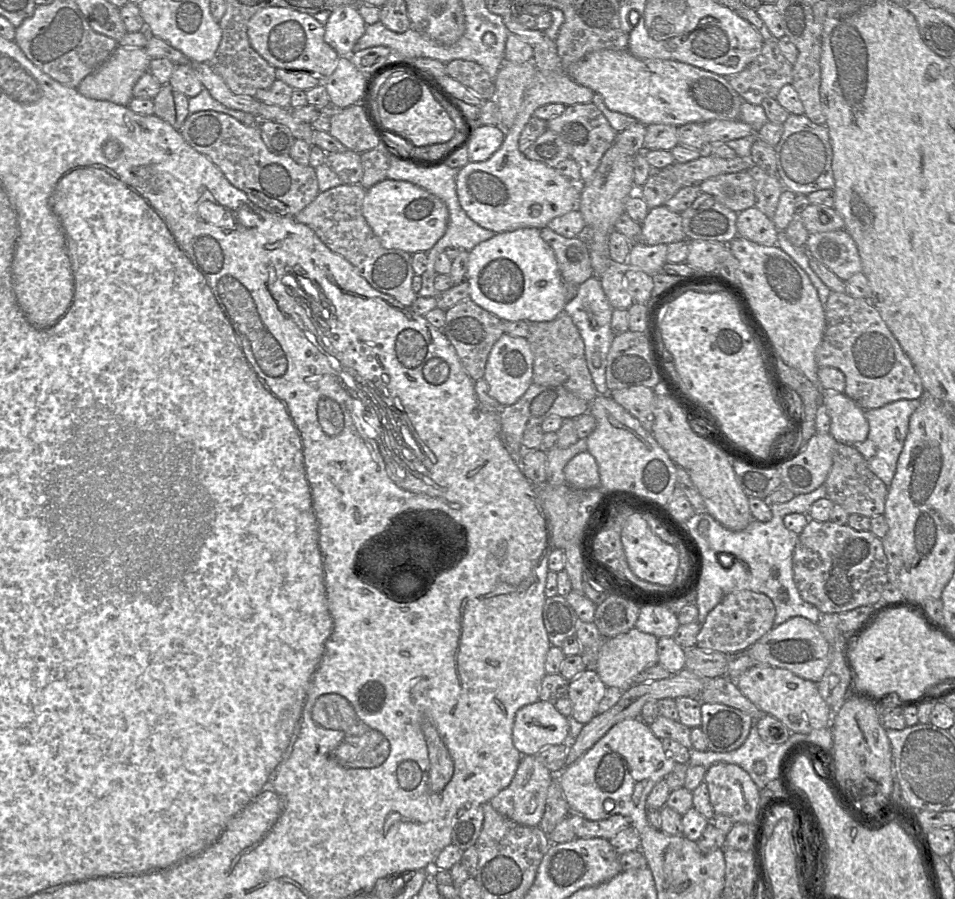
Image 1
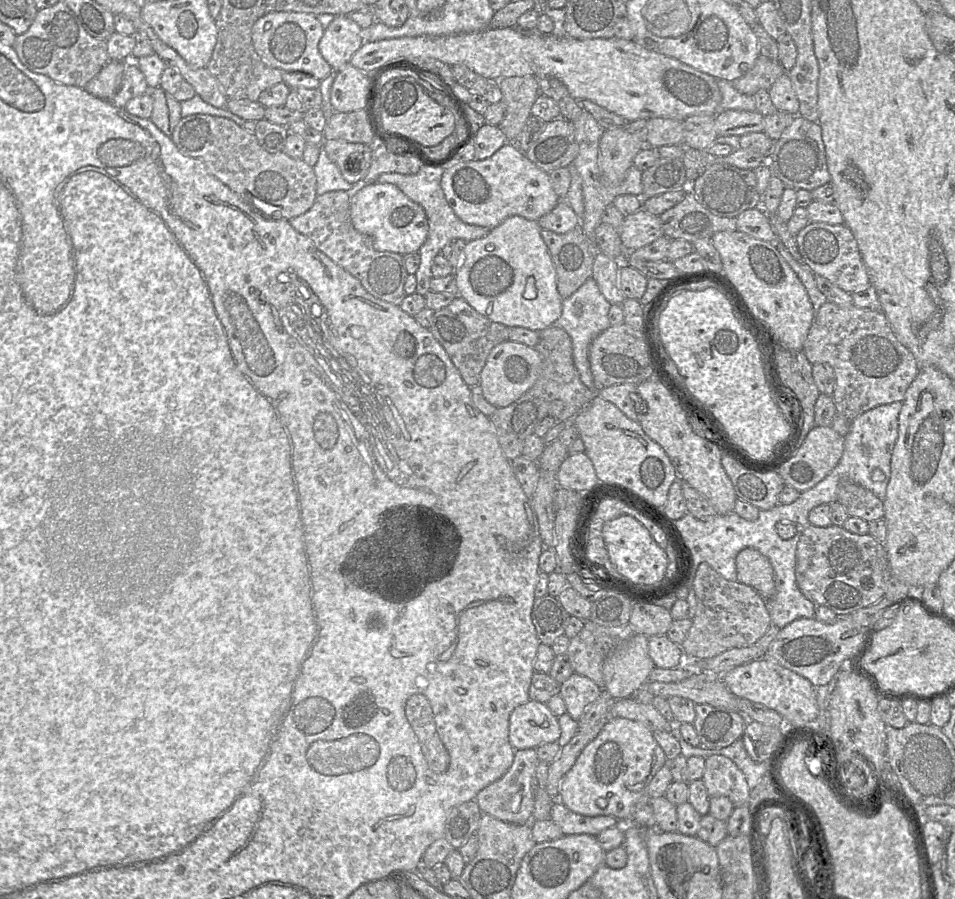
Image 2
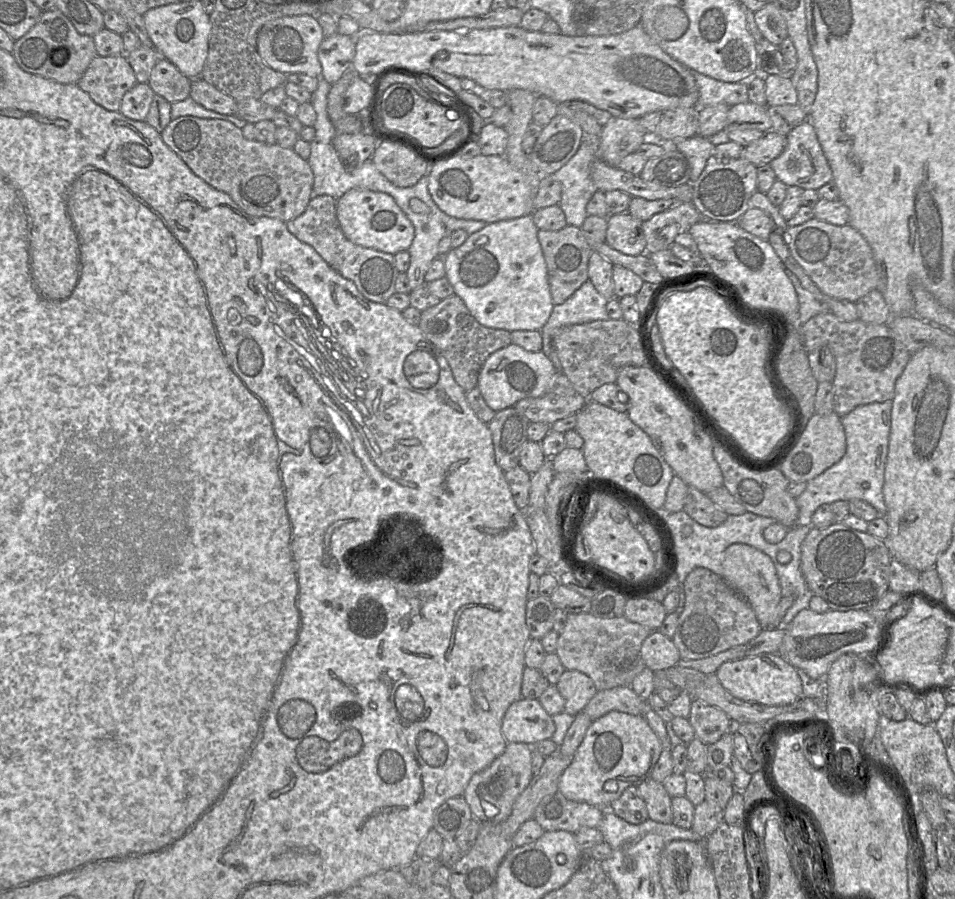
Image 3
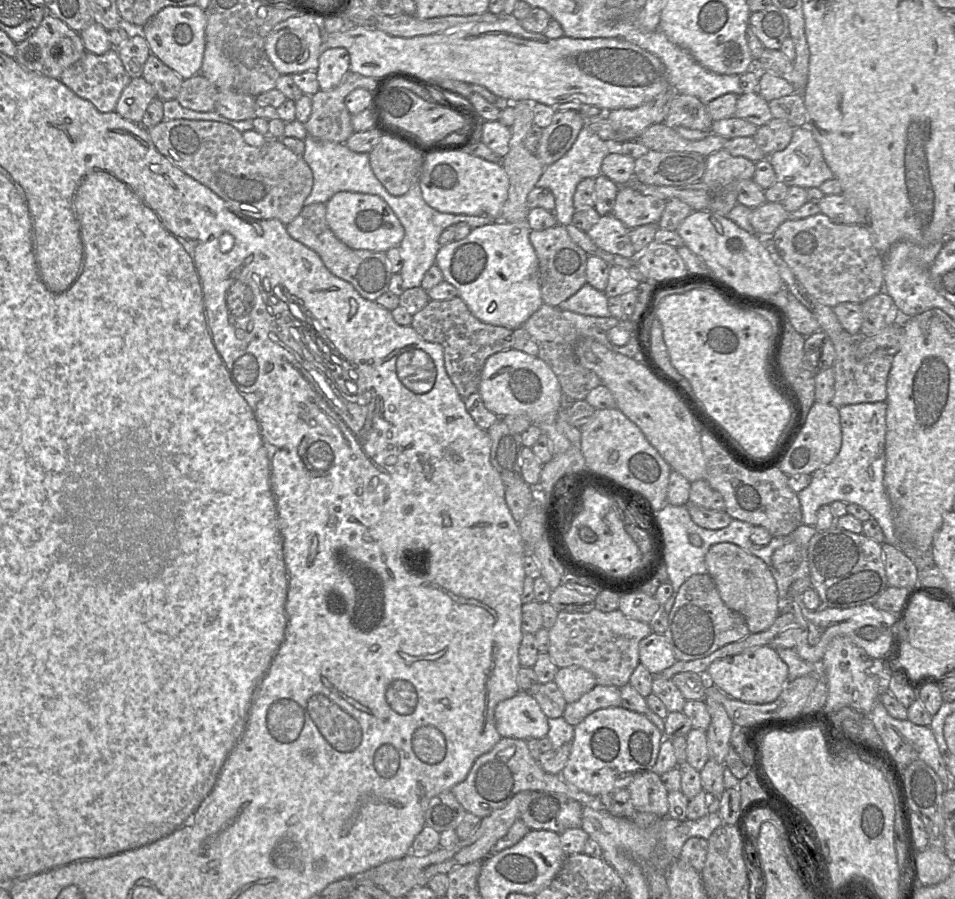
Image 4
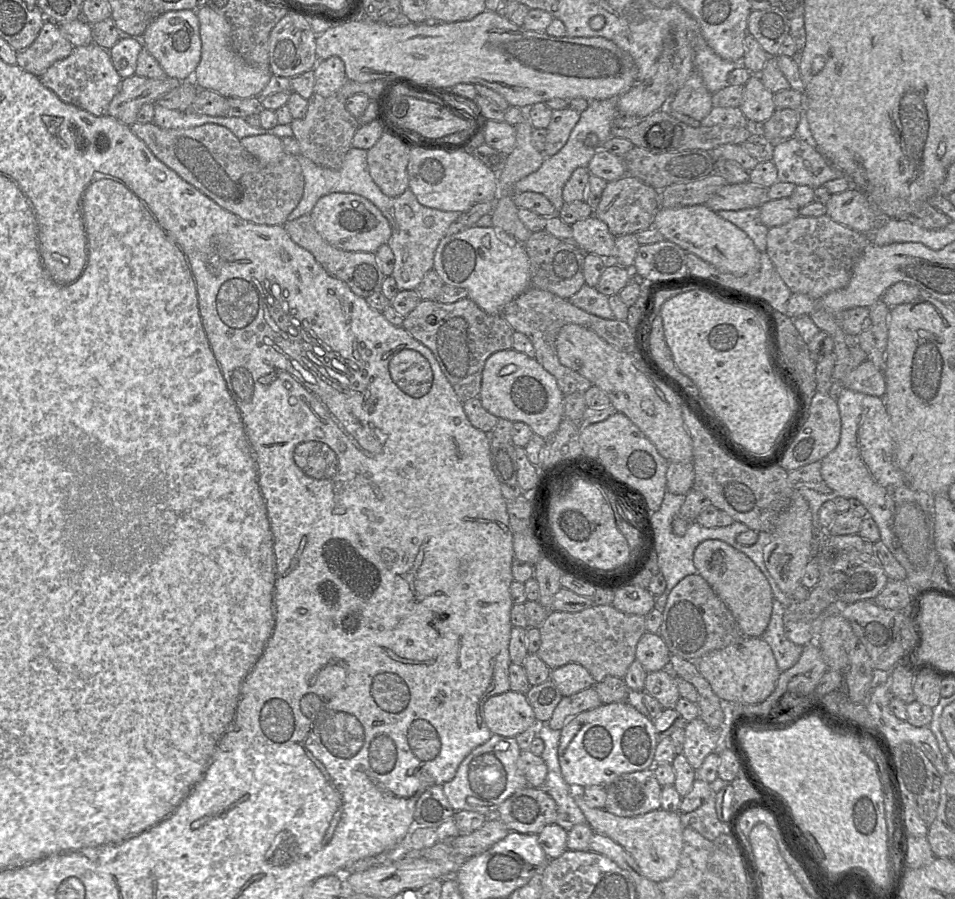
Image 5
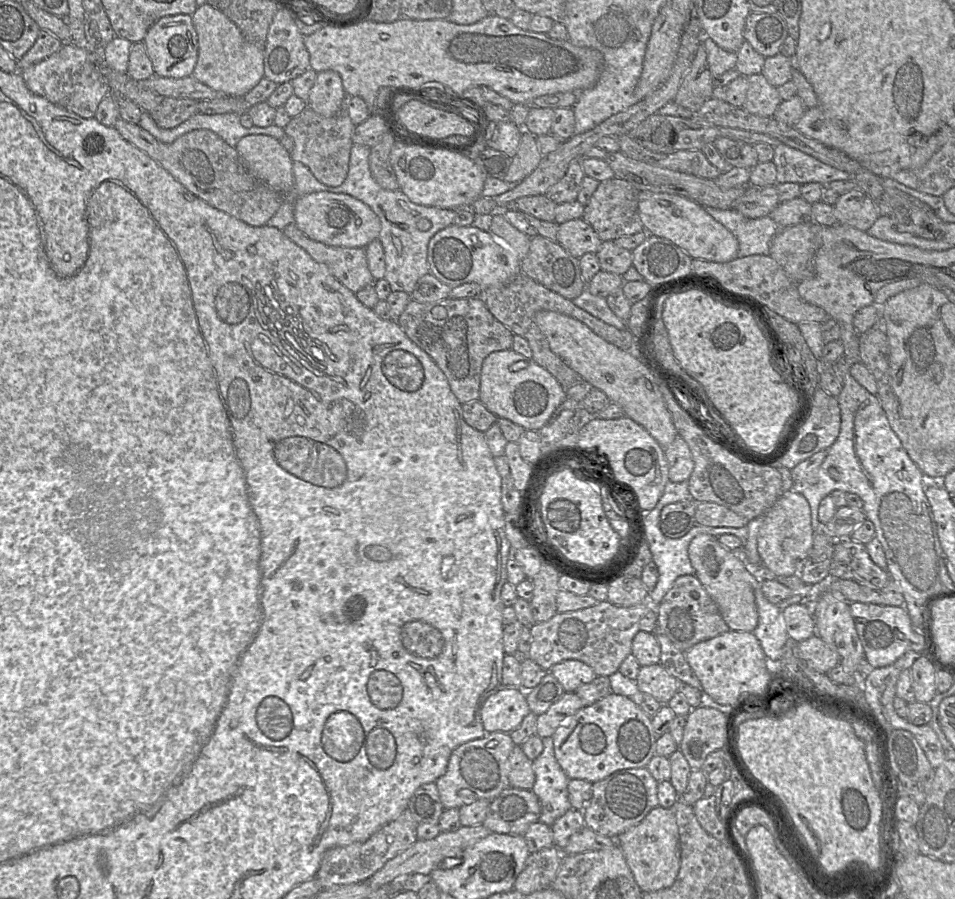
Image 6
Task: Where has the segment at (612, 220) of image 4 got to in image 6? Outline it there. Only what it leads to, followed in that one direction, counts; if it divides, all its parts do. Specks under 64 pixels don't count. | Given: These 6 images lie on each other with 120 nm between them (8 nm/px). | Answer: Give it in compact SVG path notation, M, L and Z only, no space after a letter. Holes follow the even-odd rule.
M574 219L559 225L557 242L573 257L597 253L602 241L583 219Z

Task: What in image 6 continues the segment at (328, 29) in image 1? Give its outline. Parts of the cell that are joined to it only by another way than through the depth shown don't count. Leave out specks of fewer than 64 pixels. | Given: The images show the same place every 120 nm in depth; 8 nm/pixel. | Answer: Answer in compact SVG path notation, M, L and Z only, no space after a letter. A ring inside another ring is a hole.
M334 70L318 72L307 106L324 117L333 117L344 104L345 90L339 73Z

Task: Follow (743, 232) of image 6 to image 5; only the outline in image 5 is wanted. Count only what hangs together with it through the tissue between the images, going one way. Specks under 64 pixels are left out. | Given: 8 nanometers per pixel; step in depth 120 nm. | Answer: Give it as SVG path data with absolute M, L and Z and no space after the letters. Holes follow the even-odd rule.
M759 208L722 210L715 213L745 232L760 253L766 252L766 236L769 229L760 221Z

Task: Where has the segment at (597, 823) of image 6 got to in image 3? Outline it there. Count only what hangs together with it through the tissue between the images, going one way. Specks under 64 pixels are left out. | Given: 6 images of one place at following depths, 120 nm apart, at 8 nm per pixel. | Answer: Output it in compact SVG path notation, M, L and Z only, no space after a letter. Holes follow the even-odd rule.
M649 777L637 785L637 791L645 801L647 812L651 820L664 824L672 823L672 798L662 783Z

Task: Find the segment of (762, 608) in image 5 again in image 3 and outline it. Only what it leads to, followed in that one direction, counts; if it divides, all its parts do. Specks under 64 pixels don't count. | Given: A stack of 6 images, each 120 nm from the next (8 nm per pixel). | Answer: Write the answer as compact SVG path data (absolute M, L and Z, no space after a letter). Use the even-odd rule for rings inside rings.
M734 543L724 551L721 577L749 603L762 629L771 628L782 598L779 578L771 558L748 544Z

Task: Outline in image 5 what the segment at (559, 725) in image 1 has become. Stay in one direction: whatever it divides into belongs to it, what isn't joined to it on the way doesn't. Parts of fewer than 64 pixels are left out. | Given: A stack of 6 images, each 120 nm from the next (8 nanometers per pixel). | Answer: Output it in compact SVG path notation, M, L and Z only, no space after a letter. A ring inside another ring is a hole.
M512 690L488 698L483 714L492 734L505 737L516 737L538 724L526 695Z

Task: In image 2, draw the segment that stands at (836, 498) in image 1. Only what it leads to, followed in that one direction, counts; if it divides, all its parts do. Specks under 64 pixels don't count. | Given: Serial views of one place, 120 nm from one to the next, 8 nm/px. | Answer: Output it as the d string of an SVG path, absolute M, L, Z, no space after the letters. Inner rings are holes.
M840 481L837 501L843 505L849 516L858 517L867 522L884 517L883 501L870 490L853 481Z

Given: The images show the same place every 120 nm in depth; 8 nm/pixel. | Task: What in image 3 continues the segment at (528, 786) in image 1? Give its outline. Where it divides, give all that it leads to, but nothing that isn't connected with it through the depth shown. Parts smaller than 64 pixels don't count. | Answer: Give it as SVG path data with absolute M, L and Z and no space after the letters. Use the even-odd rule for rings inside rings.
M507 743L505 751L486 769L474 774L463 794L473 817L480 822L500 823L512 812L518 796L525 790L534 774L531 762L532 746L526 743Z

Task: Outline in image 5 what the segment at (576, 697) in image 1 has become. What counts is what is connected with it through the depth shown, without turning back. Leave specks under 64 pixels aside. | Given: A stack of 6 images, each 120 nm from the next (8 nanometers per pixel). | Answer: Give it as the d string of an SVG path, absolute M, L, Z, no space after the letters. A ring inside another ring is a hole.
M577 663L551 669L550 679L564 697L594 687L596 683L589 671Z

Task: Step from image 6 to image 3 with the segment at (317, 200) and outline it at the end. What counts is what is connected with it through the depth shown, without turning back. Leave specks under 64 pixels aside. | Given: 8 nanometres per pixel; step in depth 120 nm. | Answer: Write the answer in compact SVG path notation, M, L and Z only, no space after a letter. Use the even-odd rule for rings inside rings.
M350 189L337 200L336 216L344 235L352 243L392 255L407 251L414 238L414 227L395 200L384 192Z

